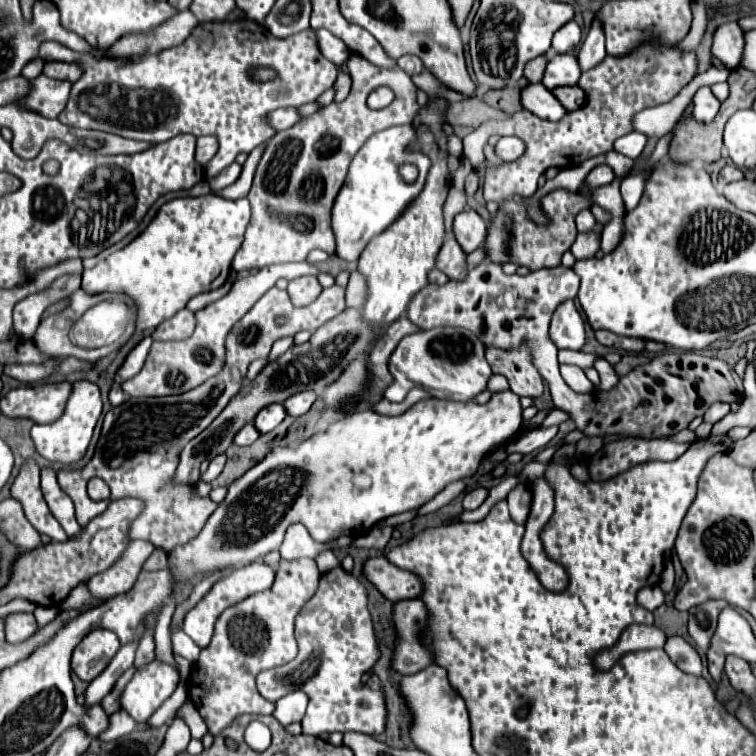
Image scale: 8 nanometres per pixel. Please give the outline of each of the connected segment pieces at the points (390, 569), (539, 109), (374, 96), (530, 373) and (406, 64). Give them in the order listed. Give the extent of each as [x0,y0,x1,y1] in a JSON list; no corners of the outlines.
[[365,556,423,602],[521,84,567,122],[367,86,395,110],[485,348,543,398],[397,54,425,76]]

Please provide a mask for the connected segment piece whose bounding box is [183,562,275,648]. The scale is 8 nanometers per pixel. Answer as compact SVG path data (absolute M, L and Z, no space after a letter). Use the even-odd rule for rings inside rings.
M253 562L245 568L235 568L229 576L217 580L211 590L197 602L197 606L185 616L185 622L183 622L183 632L187 636L191 636L195 640L195 644L199 644L201 648L209 646L211 638L213 638L213 626L217 622L217 618L221 616L223 610L227 610L229 606L235 606L239 604L241 600L253 596L253 594L259 594L259 592L265 592L273 586L273 580L275 580L275 572L273 568L269 568L265 562Z

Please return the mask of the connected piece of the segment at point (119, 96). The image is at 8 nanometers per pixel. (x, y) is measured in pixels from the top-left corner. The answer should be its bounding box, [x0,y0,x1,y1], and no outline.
[39,18,339,180]

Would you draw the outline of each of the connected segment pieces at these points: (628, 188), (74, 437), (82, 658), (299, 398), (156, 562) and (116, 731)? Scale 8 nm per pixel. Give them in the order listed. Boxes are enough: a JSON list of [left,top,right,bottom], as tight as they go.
[[621,176,645,212],[31,380,103,466],[71,628,121,682],[283,392,317,416],[143,548,167,570],[97,710,137,740]]

